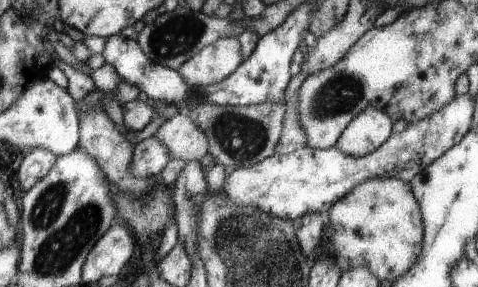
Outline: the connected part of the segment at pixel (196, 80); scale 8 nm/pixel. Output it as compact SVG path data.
M236 37L206 45L177 68L185 83L202 88L230 76L243 63L241 45Z

